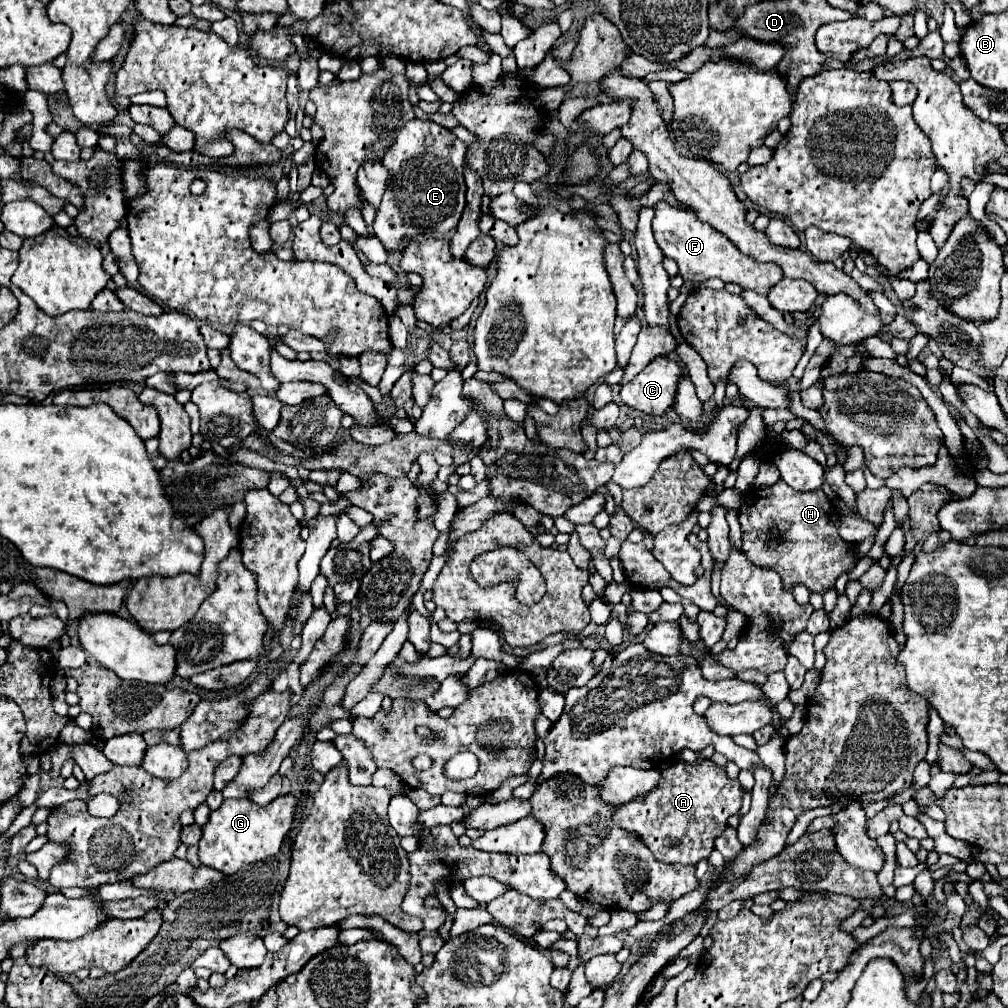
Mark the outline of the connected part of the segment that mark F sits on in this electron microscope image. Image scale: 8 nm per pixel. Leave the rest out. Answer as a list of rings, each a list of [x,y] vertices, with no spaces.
[[[665,200],[655,204],[653,218],[653,234],[667,258],[673,258],[679,266],[679,274],[685,280],[709,280],[721,278],[723,282],[735,282],[745,290],[753,290],[757,294],[767,296],[769,290],[783,278],[781,268],[777,264],[759,264],[753,258],[739,252],[739,248],[725,236],[721,236],[715,228],[701,224],[697,216],[689,210],[667,204]]]

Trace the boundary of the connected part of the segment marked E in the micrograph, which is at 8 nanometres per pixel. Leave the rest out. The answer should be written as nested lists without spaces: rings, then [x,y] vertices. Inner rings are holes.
[[[413,118],[399,132],[383,158],[383,164],[389,170],[389,180],[373,224],[375,236],[389,254],[395,252],[405,238],[433,232],[445,236],[457,226],[465,198],[465,152],[467,146],[451,130],[433,120]]]

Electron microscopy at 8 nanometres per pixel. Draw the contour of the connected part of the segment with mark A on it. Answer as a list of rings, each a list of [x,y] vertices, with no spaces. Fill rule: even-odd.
[[[705,758],[697,764],[677,762],[663,770],[661,784],[649,796],[623,804],[617,812],[617,822],[621,828],[637,832],[659,860],[695,866],[711,854],[715,836],[727,828],[727,818],[739,812],[741,796],[739,782],[731,782],[725,768],[715,766],[711,760]]]

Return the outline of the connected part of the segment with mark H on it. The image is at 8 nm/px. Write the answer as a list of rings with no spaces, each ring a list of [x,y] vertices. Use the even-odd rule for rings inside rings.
[[[783,480],[773,486],[755,490],[759,496],[745,496],[739,508],[741,530],[743,530],[743,550],[747,558],[763,568],[773,568],[785,588],[795,584],[805,584],[811,592],[827,592],[835,586],[841,572],[845,572],[855,560],[853,544],[845,542],[839,532],[839,514],[825,496],[821,488],[813,492],[797,492],[789,488]],[[767,536],[781,536],[783,542],[777,548],[767,548]]]

